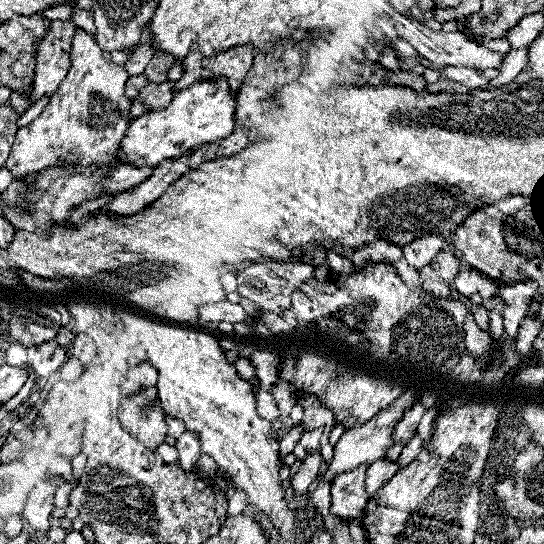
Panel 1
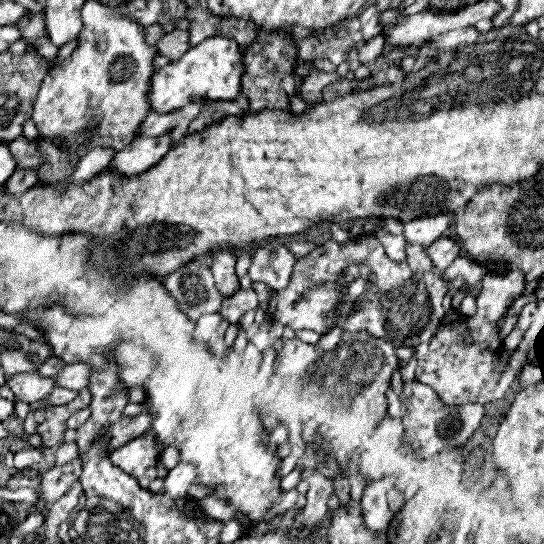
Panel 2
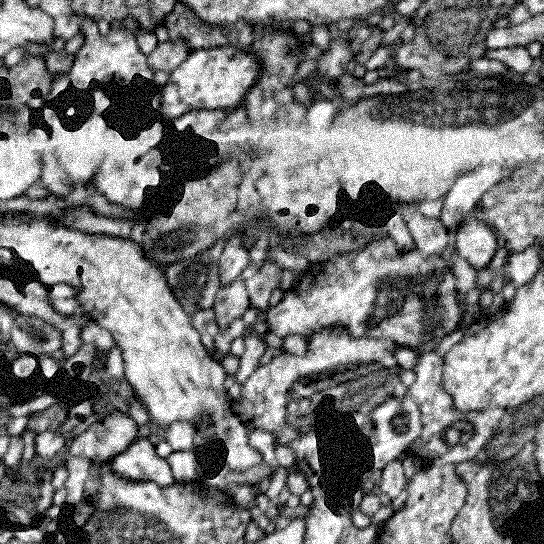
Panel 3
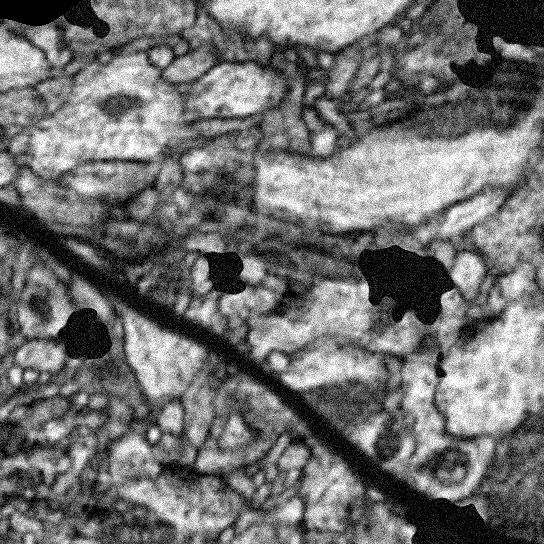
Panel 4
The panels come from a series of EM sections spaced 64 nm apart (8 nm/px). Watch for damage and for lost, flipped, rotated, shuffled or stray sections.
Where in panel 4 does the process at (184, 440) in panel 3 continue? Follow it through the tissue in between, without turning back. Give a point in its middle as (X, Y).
(171, 419)

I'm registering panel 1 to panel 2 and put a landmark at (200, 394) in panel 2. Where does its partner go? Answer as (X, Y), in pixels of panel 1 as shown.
(179, 360)

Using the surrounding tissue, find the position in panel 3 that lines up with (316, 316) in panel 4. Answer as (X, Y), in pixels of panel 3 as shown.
(326, 297)

